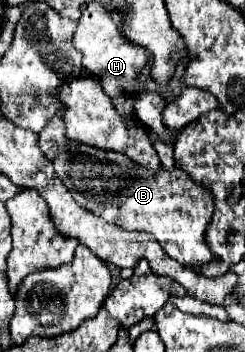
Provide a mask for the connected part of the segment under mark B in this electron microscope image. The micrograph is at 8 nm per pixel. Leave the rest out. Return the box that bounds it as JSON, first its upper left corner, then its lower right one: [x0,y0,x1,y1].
[39,115,215,269]

